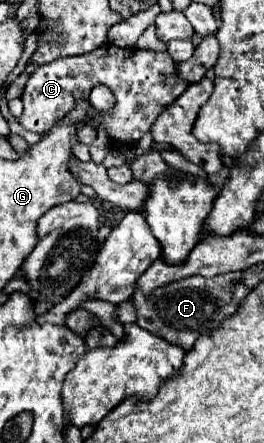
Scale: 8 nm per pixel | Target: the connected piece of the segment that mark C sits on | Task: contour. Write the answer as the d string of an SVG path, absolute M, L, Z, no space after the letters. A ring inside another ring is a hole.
M108 43L86 55L60 57L48 65L38 67L30 75L20 97L24 103L24 111L16 121L26 131L46 133L72 111L72 103L76 103L78 99L86 99L88 89L96 85L106 85L116 99L114 107L108 113L100 115L100 125L106 129L112 141L120 143L136 143L146 131L150 131L160 111L186 89L186 81L178 79L174 61L168 53L120 49Z

